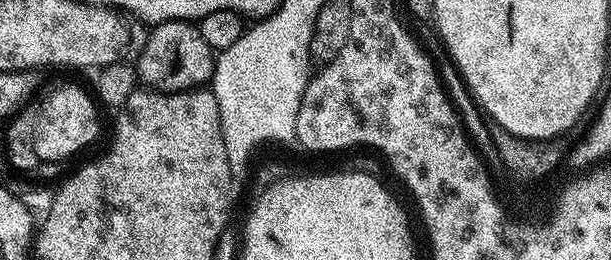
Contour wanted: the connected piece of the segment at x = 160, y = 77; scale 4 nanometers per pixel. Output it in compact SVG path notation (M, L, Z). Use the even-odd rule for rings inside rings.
M170 20L156 24L147 33L145 46L137 53L137 76L148 89L160 92L190 92L199 90L215 73L216 53L201 38L198 27L185 20Z

